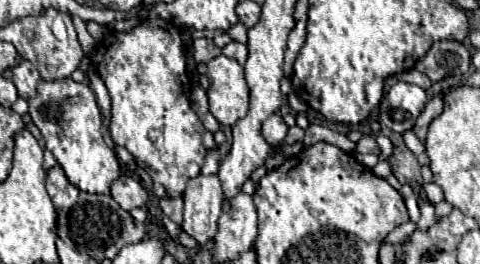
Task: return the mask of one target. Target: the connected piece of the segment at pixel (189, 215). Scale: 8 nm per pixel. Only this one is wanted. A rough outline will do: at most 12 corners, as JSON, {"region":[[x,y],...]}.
{"region":[[187,180],[181,228],[199,244],[217,232],[221,180]]}

